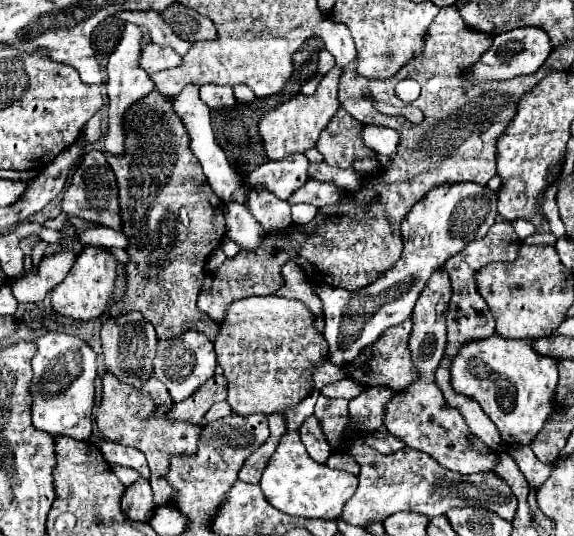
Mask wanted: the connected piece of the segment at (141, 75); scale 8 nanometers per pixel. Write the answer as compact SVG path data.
M126 24L124 36L118 44L118 48L110 54L108 60L108 132L104 134L104 152L112 156L124 156L124 142L126 142L126 132L124 132L124 114L126 110L142 100L146 94L154 90L154 82L150 82L150 76L146 70L140 68L140 54L142 54L142 44L144 44L144 34L136 24Z

